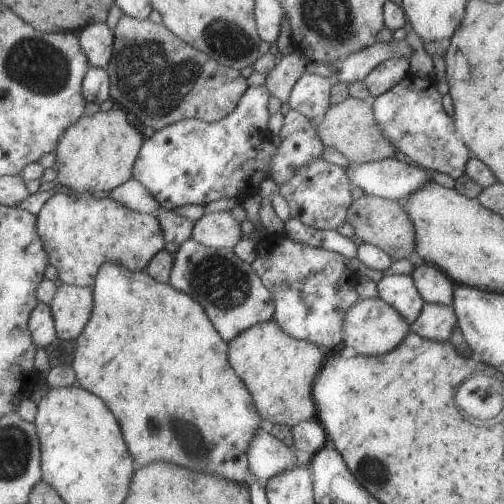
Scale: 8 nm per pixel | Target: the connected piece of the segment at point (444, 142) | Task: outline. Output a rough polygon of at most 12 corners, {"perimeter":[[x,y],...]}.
{"perimeter":[[436,84],[372,99],[382,132],[426,170],[465,173],[471,150]]}

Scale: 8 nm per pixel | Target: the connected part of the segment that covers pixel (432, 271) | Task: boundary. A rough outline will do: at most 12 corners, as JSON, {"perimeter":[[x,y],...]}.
{"perimeter":[[434,264],[411,274],[426,303],[452,307],[456,283]]}

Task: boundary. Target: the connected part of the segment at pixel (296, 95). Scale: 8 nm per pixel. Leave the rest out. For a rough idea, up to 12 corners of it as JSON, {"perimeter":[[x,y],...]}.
{"perimeter":[[306,70],[289,105],[310,120],[331,105],[334,81]]}

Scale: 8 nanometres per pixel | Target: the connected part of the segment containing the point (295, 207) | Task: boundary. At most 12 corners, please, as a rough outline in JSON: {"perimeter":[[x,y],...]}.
{"perimeter":[[320,158],[280,187],[290,218],[315,229],[347,222],[344,167]]}

